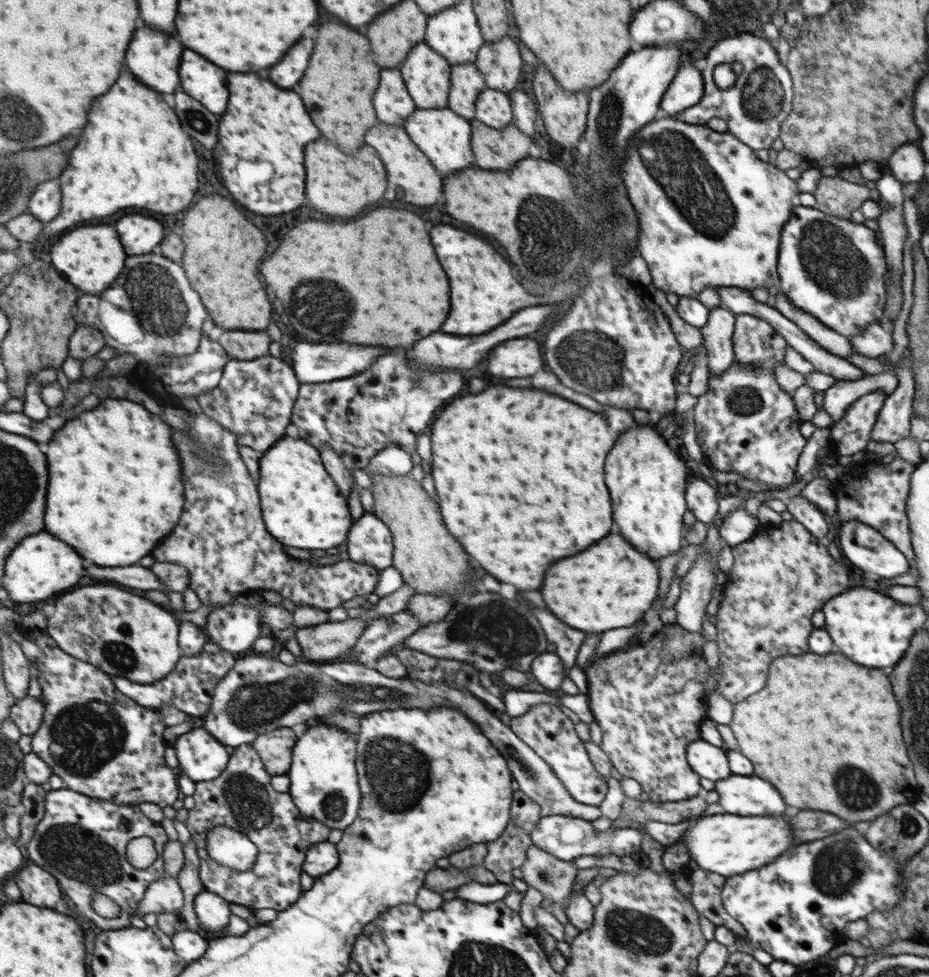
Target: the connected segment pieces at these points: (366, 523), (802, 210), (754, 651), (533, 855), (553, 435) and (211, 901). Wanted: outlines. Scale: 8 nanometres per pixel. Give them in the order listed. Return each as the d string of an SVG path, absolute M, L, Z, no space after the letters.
M364 512L352 530L346 544L349 559L378 571L392 566L392 533L384 521L373 513Z
M798 205L797 212L793 212L793 220L785 224L785 232L781 232L780 239L781 268L777 268L777 272L781 272L781 284L778 284L778 290L787 297L789 304L843 337L853 337L867 325L879 322L886 299L886 292L883 292L885 260L883 250L877 246L875 236L867 226Z
M781 521L776 525L762 525L753 536L735 546L730 547L733 564L729 570L729 578L722 583L722 597L716 613L716 646L719 666L719 686L717 692L725 696L731 704L747 698L757 692L765 678L767 666L773 658L783 654L805 654L807 636L813 630L811 614L819 610L829 598L841 594L849 586L849 578L841 564L837 564L827 550L813 538L799 521Z
M531 844L520 871L526 886L541 892L543 898L556 902L570 896L577 868L571 861L559 860Z
M489 386L479 394L469 394L459 400L453 400L449 408L445 406L445 412L437 416L433 422L430 438L431 448L431 476L437 490L437 500L441 500L441 516L445 516L444 525L458 541L469 556L471 561L479 562L479 566L491 574L495 580L515 586L517 590L537 590L543 580L543 572L547 564L573 556L575 552L585 550L595 540L601 540L611 530L611 508L609 508L609 494L603 484L603 460L605 454L613 446L613 438L609 436L607 424L599 414L593 414L573 402L567 402L555 394L545 394L541 390L533 388L507 388L507 386Z
M203 891L196 898L196 914L207 931L221 932L231 920L230 902L213 891Z

